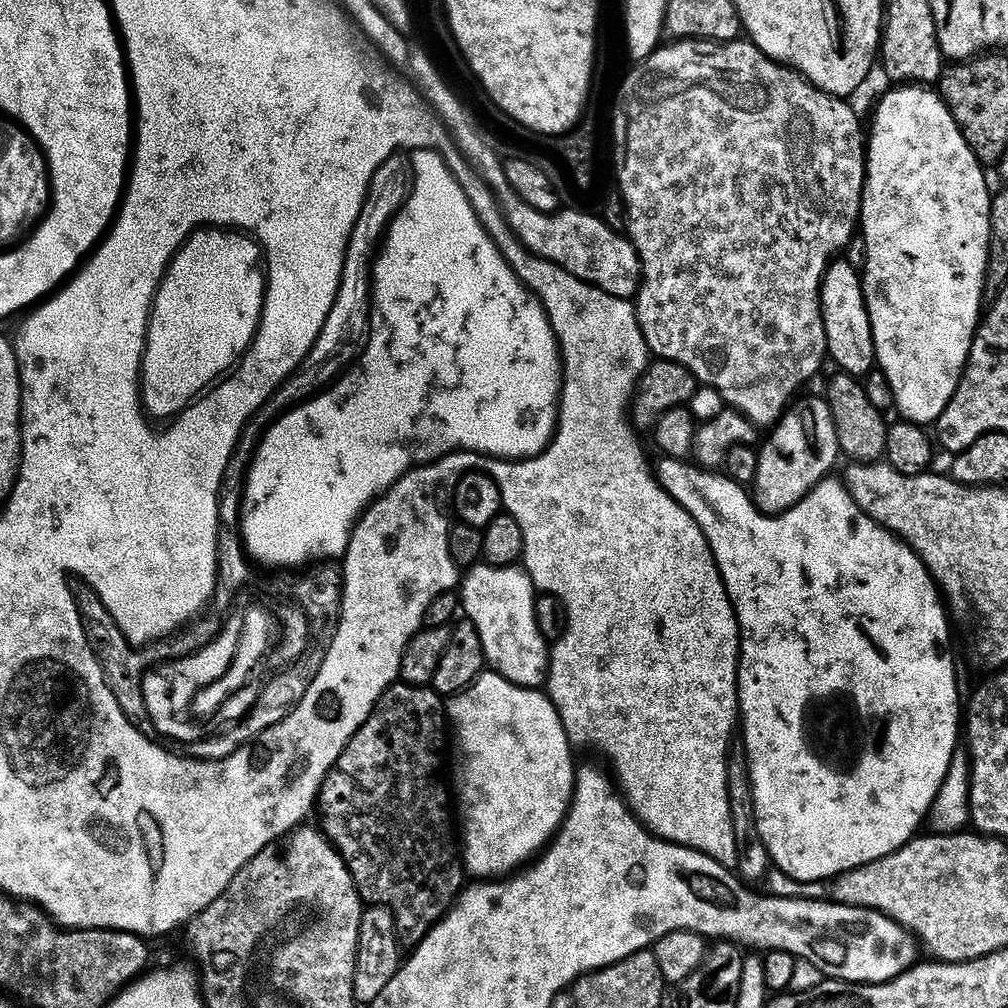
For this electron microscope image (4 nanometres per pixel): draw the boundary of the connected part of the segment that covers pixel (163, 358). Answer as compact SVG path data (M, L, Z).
M216 232L196 236L188 244L188 252L176 260L159 303L152 307L142 369L142 403L152 404L152 412L160 412L160 416L188 404L188 396L210 386L212 376L220 368L228 368L236 360L236 352L248 344L256 312L260 312L256 248L236 236L216 236Z

